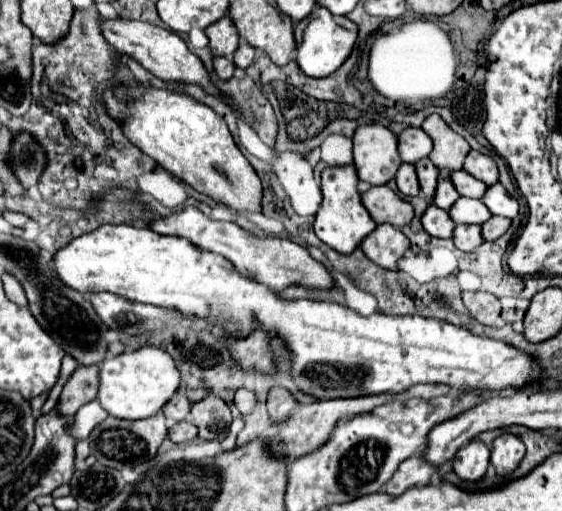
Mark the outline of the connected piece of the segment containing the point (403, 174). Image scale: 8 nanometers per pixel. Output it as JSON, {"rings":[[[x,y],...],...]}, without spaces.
{"rings":[[[403,163],[397,171],[397,187],[403,195],[419,195],[419,181],[417,181],[417,173],[415,173],[415,165]]]}

